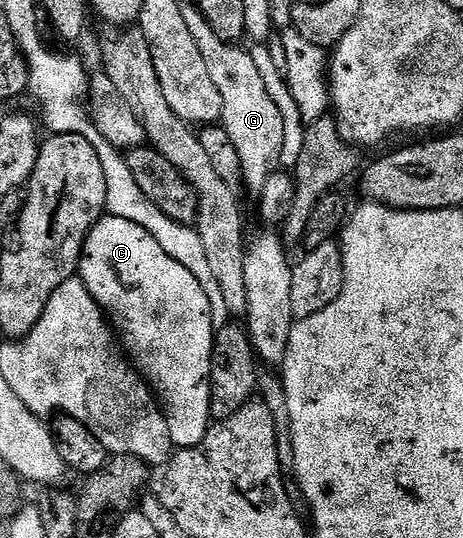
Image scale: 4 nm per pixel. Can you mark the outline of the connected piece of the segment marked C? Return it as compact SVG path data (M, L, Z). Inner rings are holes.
M110 216L100 218L99 223L89 232L83 245L83 254L79 257L77 274L109 319L118 341L125 347L131 365L139 371L163 407L172 447L201 444L213 425L211 353L217 327L211 323L209 296L205 296L205 288L201 288L197 276L173 260L173 256L169 256L169 252L165 252L165 248L161 248L161 244L157 244L149 232L145 232L145 228L129 220Z

